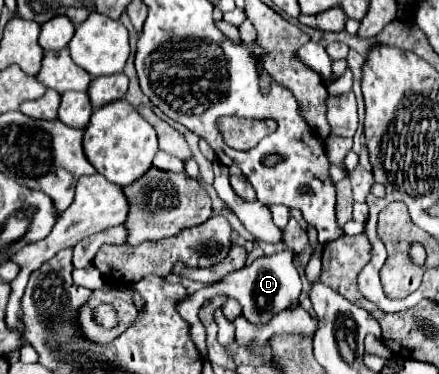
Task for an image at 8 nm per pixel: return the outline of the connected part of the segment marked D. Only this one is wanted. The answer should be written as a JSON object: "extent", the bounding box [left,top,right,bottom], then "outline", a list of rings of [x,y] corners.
{"extent":[179,251,301,353],"outline":[[[279,251],[273,255],[263,255],[257,257],[251,265],[245,265],[229,275],[225,275],[219,285],[209,285],[193,295],[189,295],[183,303],[179,303],[179,313],[193,325],[193,335],[195,341],[199,343],[199,351],[205,353],[205,327],[199,323],[197,311],[205,303],[205,299],[213,299],[217,295],[225,293],[225,297],[235,299],[241,305],[243,317],[253,323],[253,325],[265,325],[269,323],[277,313],[281,311],[291,311],[299,307],[299,295],[301,295],[301,277],[297,267],[293,265],[293,251]]]}

